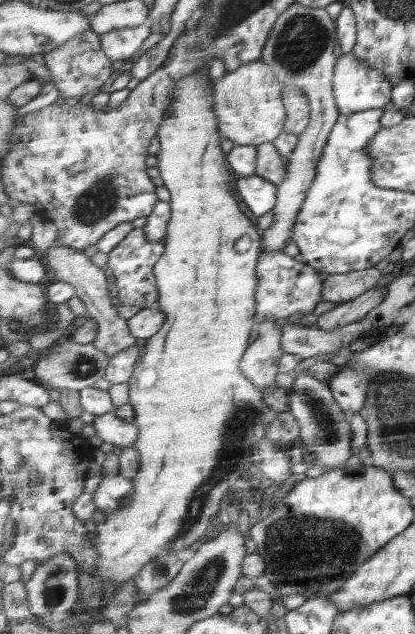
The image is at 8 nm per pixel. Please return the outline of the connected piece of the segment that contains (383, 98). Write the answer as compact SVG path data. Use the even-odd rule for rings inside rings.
M353 52L340 56L339 65L336 65L334 89L342 115L393 106L395 83L391 82L389 74L383 69L373 69L365 59Z

